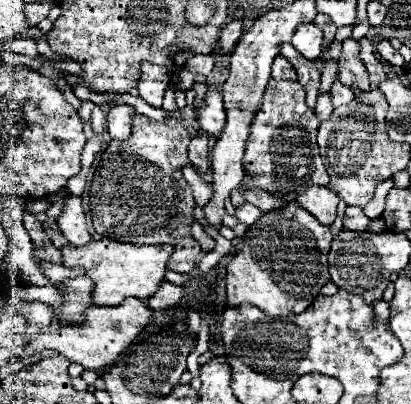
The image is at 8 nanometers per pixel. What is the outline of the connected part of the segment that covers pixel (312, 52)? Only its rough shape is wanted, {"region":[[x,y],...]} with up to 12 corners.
{"region":[[299,24],[291,44],[307,58],[321,54],[323,32]]}

